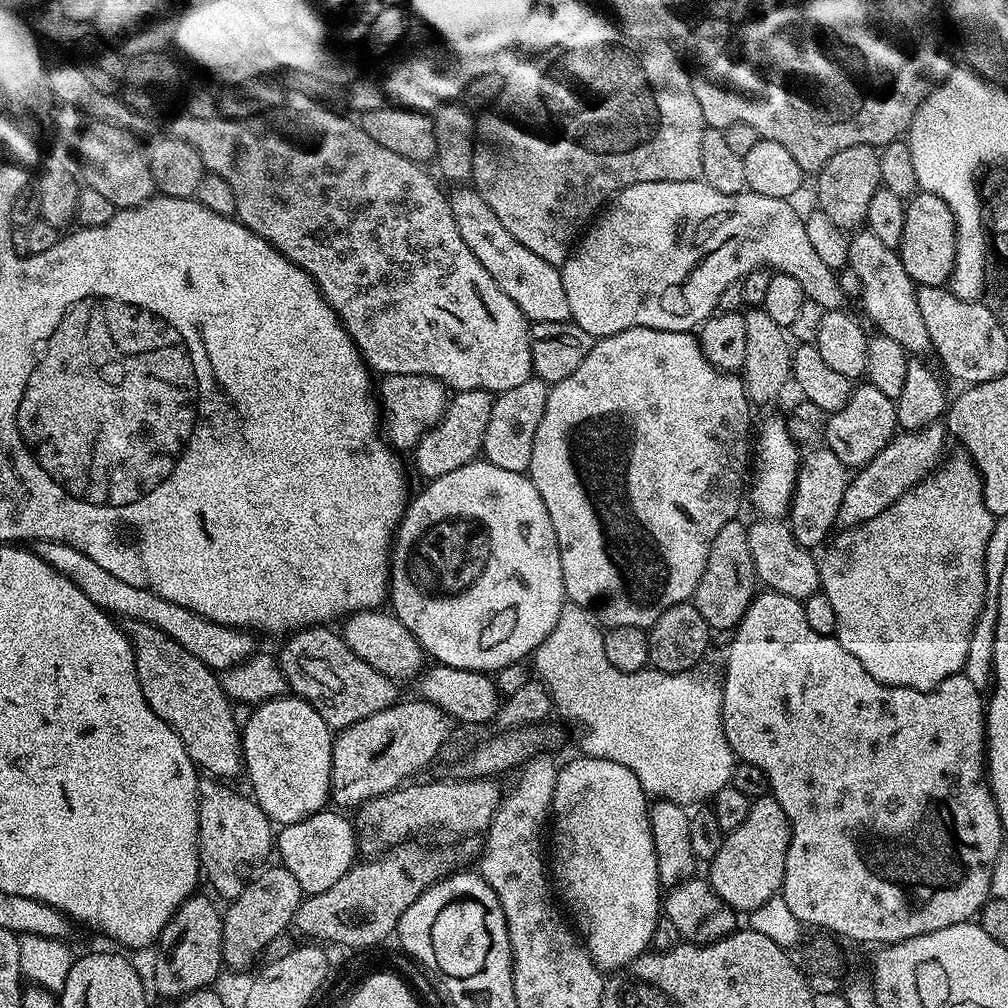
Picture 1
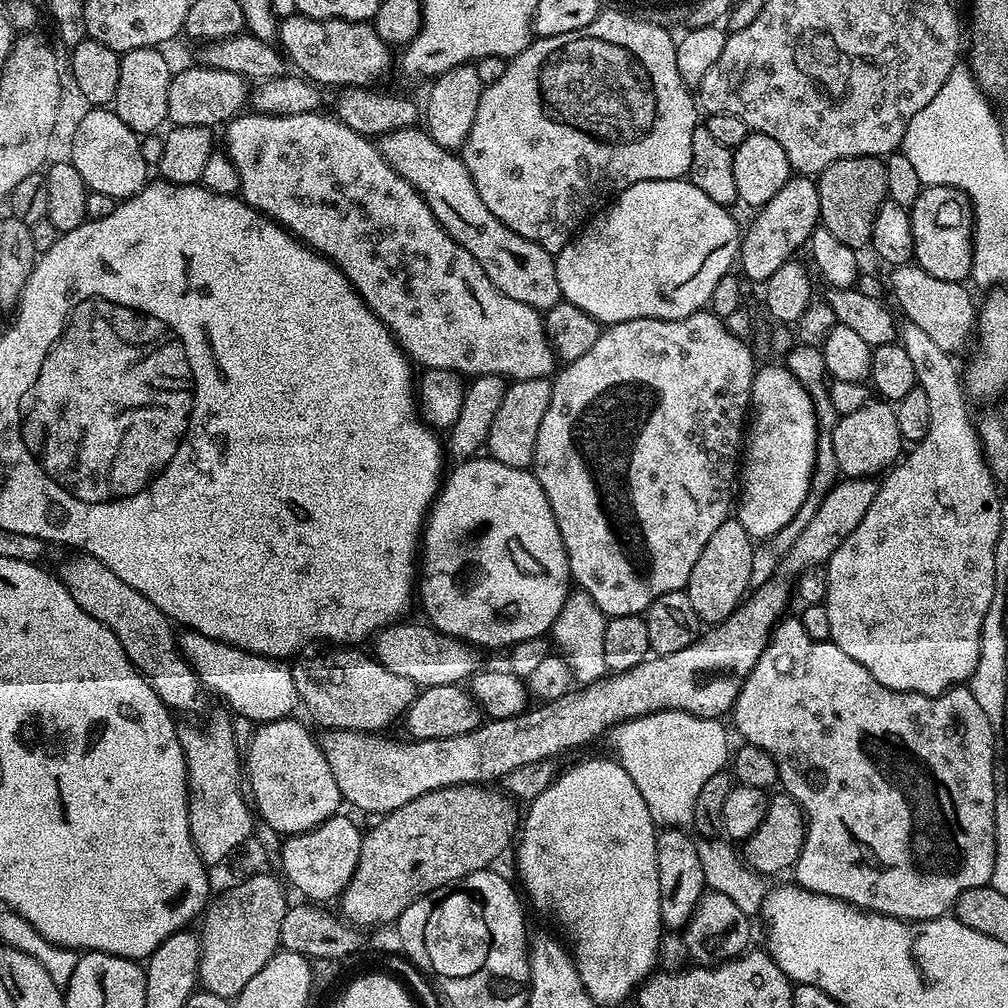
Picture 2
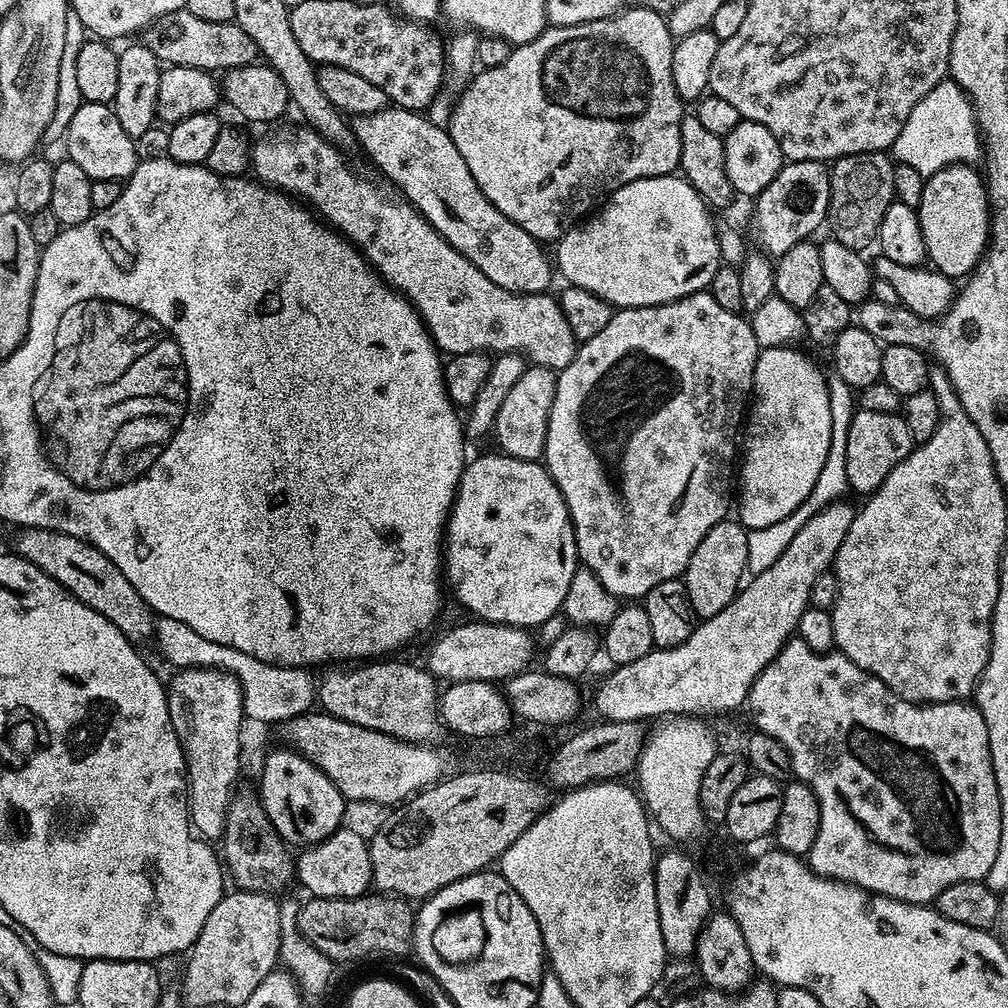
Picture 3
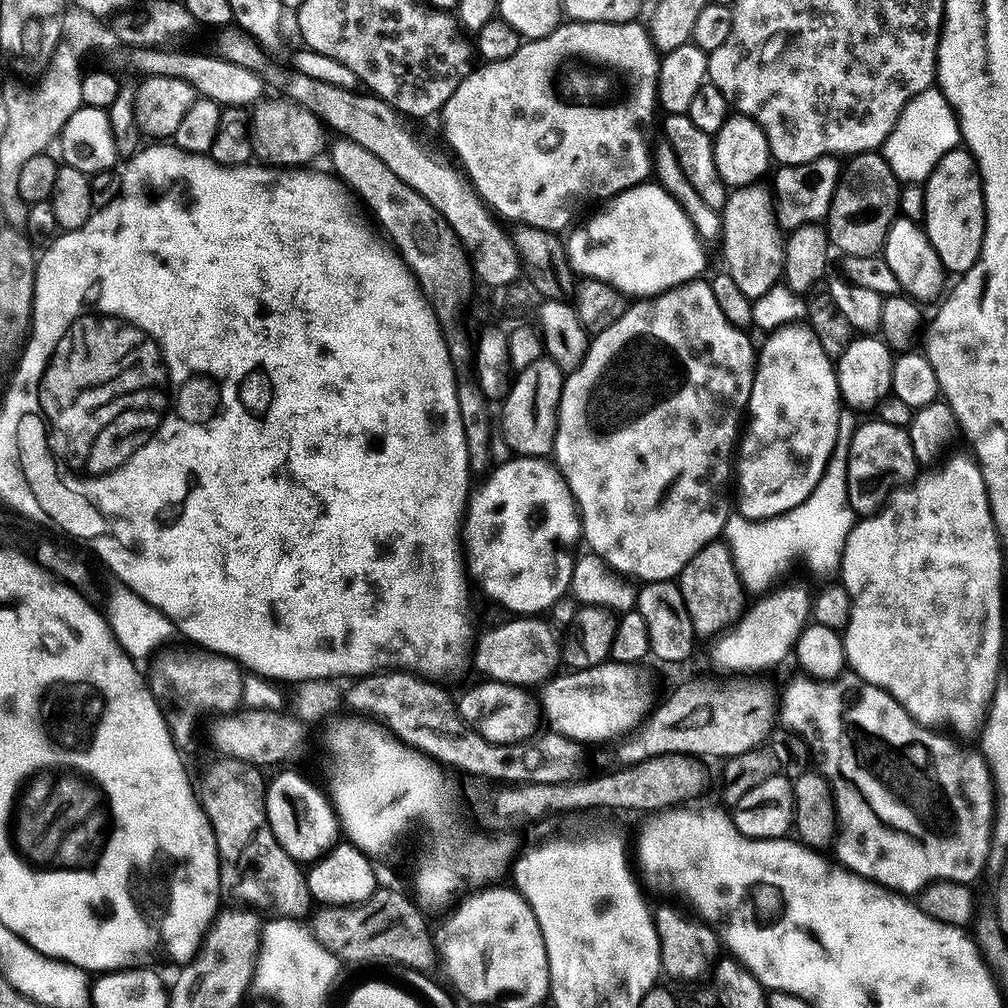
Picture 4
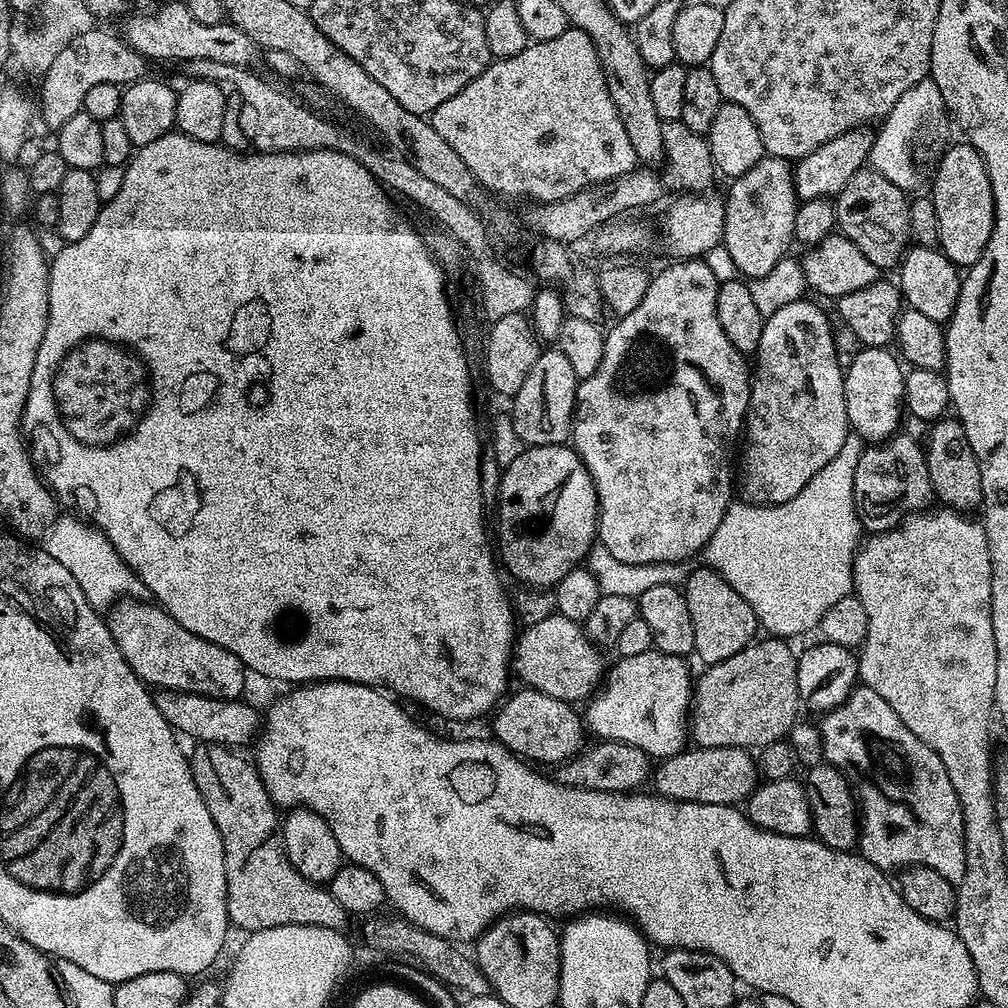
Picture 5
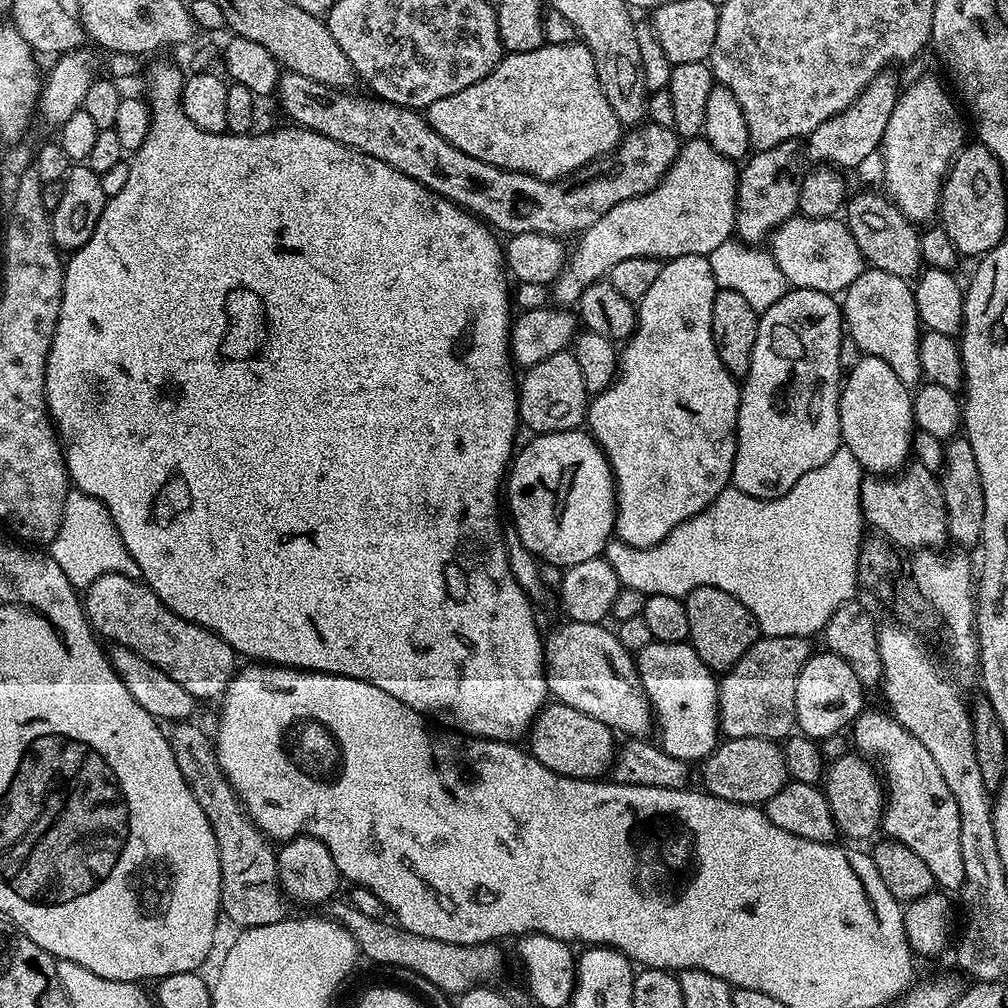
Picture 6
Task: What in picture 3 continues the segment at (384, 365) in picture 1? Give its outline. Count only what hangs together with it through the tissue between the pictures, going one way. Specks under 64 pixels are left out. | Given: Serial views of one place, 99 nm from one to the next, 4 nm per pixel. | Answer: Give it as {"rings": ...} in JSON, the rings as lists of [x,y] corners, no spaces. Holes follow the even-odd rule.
{"rings":[[[305,130],[306,132],[296,132],[293,136],[272,136],[269,140],[260,140],[251,145],[250,148],[250,168],[254,173],[255,179],[259,183],[277,189],[297,201],[303,202],[325,225],[331,226],[335,231],[339,232],[353,248],[357,249],[361,256],[368,261],[369,265],[378,273],[381,280],[388,285],[389,288],[395,290],[399,295],[403,296],[409,304],[415,308],[420,315],[420,319],[424,322],[424,327],[428,329],[433,343],[441,353],[447,354],[449,357],[462,356],[471,352],[481,354],[503,354],[506,352],[519,353],[523,356],[529,365],[538,368],[551,368],[559,370],[570,366],[570,362],[576,356],[578,341],[575,334],[570,330],[570,326],[566,322],[566,318],[562,314],[557,297],[552,294],[524,294],[519,292],[507,292],[502,286],[498,286],[494,282],[490,282],[490,278],[486,278],[486,274],[482,274],[482,270],[478,270],[478,266],[474,266],[463,256],[458,254],[458,250],[454,250],[450,246],[450,242],[446,242],[446,238],[440,234],[438,230],[434,230],[434,226],[418,209],[412,207],[407,200],[391,196],[388,192],[383,192],[378,185],[372,180],[367,180],[364,176],[359,176],[350,165],[344,161],[345,153],[340,148],[326,141],[313,130]]]}

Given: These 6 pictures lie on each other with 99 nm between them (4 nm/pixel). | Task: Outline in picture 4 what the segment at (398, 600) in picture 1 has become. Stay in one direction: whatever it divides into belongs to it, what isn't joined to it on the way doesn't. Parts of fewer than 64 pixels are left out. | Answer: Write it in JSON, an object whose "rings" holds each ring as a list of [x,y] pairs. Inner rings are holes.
{"rings":[[[516,456],[505,464],[500,464],[487,473],[484,485],[480,489],[473,491],[468,498],[468,507],[464,523],[462,525],[462,548],[466,553],[466,566],[471,577],[480,583],[480,588],[496,604],[501,604],[504,608],[509,608],[512,614],[544,614],[551,609],[553,604],[557,604],[565,597],[572,583],[572,566],[574,563],[574,553],[577,551],[576,543],[579,545],[582,540],[582,525],[580,513],[576,507],[576,500],[572,497],[572,491],[560,469],[556,467],[551,459],[538,456]]]}

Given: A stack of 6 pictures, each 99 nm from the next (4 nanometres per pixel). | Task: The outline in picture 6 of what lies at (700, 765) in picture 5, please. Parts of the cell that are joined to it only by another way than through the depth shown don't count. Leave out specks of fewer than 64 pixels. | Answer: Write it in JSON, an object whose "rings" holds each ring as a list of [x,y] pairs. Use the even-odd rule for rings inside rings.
{"rings":[[[734,738],[717,743],[716,749],[702,761],[704,767],[703,791],[726,802],[762,806],[782,786],[789,783],[783,747],[775,740],[766,738]]]}

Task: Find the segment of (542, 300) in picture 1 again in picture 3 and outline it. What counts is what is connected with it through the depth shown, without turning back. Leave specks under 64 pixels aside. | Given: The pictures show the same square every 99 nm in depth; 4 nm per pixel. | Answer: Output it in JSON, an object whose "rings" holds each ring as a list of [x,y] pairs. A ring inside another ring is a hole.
{"rings":[[[389,106],[381,112],[374,114],[366,114],[365,116],[357,116],[351,121],[352,133],[355,136],[355,143],[364,147],[364,152],[380,167],[380,172],[392,184],[397,184],[401,188],[403,199],[407,200],[412,207],[418,209],[426,219],[432,223],[434,230],[438,230],[442,236],[446,238],[446,242],[450,242],[450,246],[454,250],[458,250],[458,254],[462,254],[474,266],[478,266],[478,270],[482,270],[482,274],[486,274],[486,278],[490,278],[490,282],[494,282],[498,286],[502,286],[507,292],[519,292],[521,294],[544,294],[549,291],[548,288],[552,284],[552,272],[554,276],[554,268],[544,257],[541,241],[536,240],[530,234],[526,234],[526,230],[522,230],[522,226],[518,226],[510,218],[506,218],[506,214],[502,214],[495,206],[486,198],[486,194],[482,194],[482,190],[478,186],[478,182],[474,182],[474,174],[470,174],[470,166],[466,166],[466,158],[462,158],[462,154],[458,154],[458,146],[454,146],[452,137],[448,135],[447,127],[435,124],[432,120],[427,120],[424,114],[410,108],[397,108]]]}

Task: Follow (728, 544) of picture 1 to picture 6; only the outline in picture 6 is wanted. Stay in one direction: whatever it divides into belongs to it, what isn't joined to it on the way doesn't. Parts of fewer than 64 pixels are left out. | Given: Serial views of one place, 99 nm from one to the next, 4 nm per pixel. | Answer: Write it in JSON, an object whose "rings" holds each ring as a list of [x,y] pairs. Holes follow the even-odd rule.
{"rings":[[[698,586],[689,596],[683,597],[683,602],[686,606],[686,618],[690,618],[688,640],[698,654],[698,658],[702,658],[702,662],[707,668],[712,669],[713,673],[727,672],[729,668],[739,662],[742,654],[746,654],[746,650],[750,650],[750,646],[754,646],[756,640],[761,639],[762,633],[756,625],[754,614],[749,608],[742,606],[742,602],[738,602],[738,598],[726,594],[726,590],[718,590],[714,586]]]}

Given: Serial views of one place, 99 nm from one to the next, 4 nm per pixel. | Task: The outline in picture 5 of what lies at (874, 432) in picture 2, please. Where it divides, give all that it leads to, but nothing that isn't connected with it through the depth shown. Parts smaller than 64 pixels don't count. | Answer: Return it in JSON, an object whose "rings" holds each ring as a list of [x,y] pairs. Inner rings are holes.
{"rings":[[[906,434],[889,436],[861,451],[854,466],[854,506],[865,533],[886,532],[895,528],[903,517],[927,509],[933,503],[934,493],[928,467],[924,465],[925,455],[925,449]]]}

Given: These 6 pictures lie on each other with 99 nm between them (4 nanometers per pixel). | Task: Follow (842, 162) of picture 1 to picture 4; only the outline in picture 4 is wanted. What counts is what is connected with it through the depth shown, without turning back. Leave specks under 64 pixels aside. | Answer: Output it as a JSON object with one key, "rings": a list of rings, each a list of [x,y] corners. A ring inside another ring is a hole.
{"rings":[[[879,151],[858,152],[851,157],[849,164],[843,165],[840,183],[837,184],[828,207],[826,227],[831,247],[844,256],[874,256],[884,251],[886,236],[900,212],[901,181],[896,179],[894,170],[884,161]]]}

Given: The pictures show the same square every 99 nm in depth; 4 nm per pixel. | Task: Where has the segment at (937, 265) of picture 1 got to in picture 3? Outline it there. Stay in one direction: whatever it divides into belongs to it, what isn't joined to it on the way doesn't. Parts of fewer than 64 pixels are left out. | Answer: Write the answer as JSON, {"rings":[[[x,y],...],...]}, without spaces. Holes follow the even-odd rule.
{"rings":[[[951,164],[927,177],[922,190],[918,215],[926,260],[949,278],[975,272],[990,244],[990,201],[985,181],[974,171],[971,165]]]}

